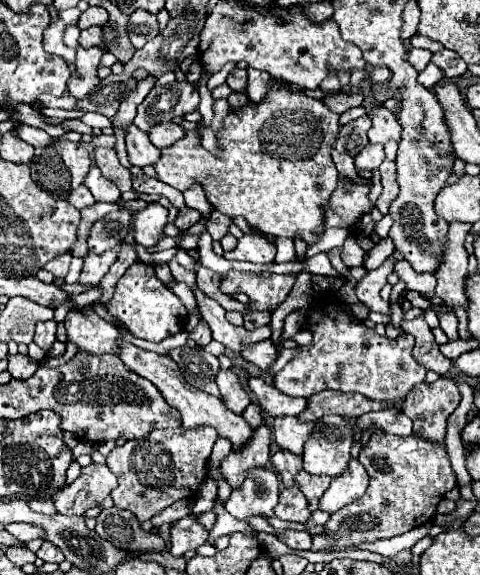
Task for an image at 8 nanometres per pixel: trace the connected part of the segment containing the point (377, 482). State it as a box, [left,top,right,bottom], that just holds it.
[313,433,457,551]

